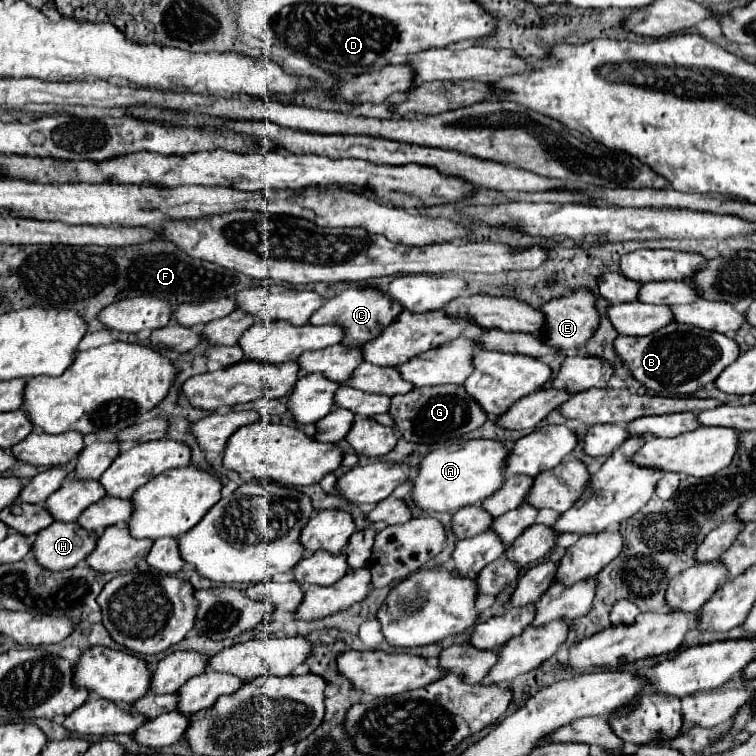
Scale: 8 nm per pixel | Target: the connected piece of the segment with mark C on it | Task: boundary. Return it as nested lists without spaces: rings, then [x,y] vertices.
[[[347,289],[339,293],[337,297],[325,301],[313,315],[311,315],[311,325],[339,325],[345,329],[343,345],[345,347],[361,347],[367,341],[375,339],[385,325],[389,325],[399,313],[401,305],[395,299],[389,299],[387,293],[381,293],[377,289]]]

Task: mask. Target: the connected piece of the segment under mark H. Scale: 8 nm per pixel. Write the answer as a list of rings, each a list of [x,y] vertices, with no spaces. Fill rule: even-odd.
[[[53,521],[35,535],[31,553],[39,567],[47,571],[65,571],[83,561],[95,541],[95,531],[85,531],[77,527],[77,523]]]

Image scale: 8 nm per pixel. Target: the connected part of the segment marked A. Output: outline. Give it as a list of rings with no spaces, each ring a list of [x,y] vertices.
[[[469,439],[427,453],[413,477],[411,499],[415,507],[435,513],[455,513],[461,507],[483,503],[505,481],[501,471],[505,467],[505,455],[509,455],[509,449],[489,439]]]

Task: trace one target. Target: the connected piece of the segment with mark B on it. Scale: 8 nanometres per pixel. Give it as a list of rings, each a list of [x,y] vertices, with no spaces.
[[[669,323],[645,337],[625,337],[619,335],[613,341],[617,357],[629,367],[633,379],[643,383],[649,393],[661,397],[681,397],[691,395],[699,387],[713,383],[721,371],[737,359],[739,345],[721,333],[701,331],[699,327],[689,327],[683,323]]]

